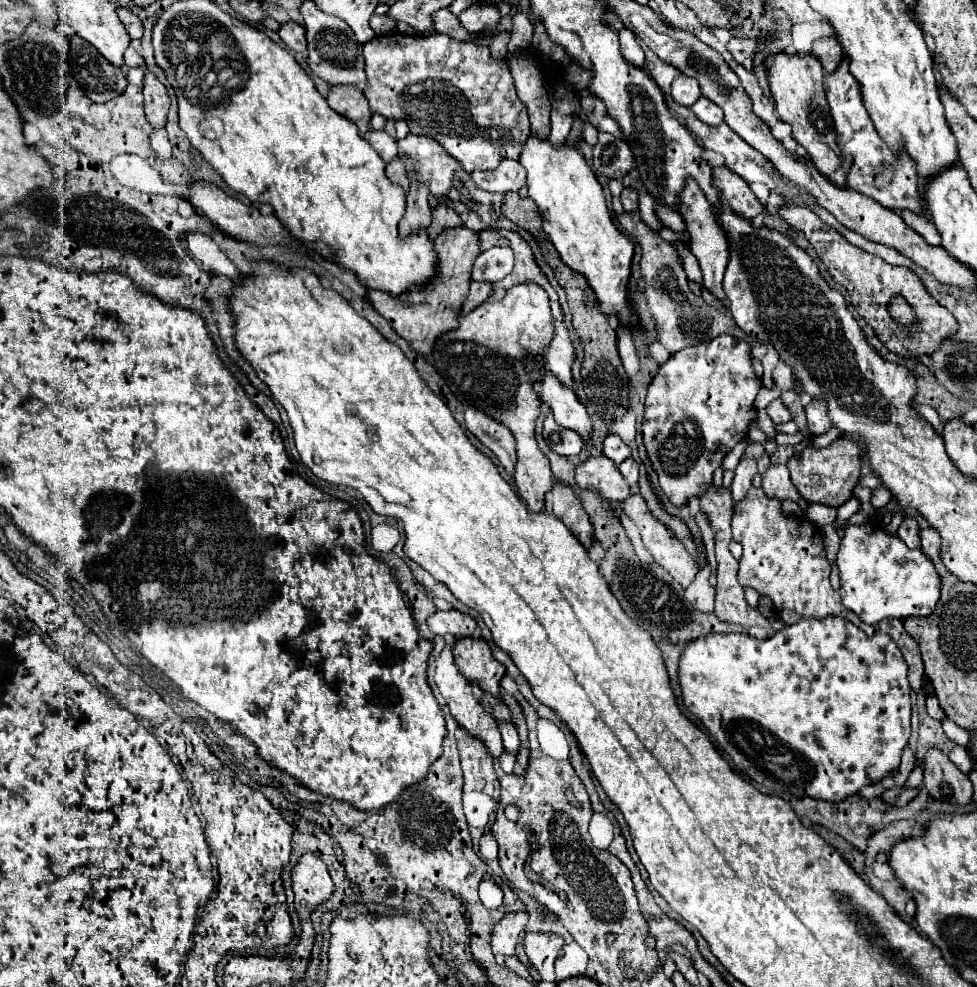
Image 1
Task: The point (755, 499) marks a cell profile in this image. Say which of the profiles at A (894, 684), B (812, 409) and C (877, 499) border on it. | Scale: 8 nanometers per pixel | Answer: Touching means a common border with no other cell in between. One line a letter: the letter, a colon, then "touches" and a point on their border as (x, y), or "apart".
A: touches (817, 618)
B: apart
C: apart

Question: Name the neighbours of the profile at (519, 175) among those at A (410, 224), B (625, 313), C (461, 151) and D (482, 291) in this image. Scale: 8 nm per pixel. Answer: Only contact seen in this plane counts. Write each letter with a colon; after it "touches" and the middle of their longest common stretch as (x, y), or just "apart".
A: apart
B: touches (524, 170)
C: touches (497, 166)
D: apart

